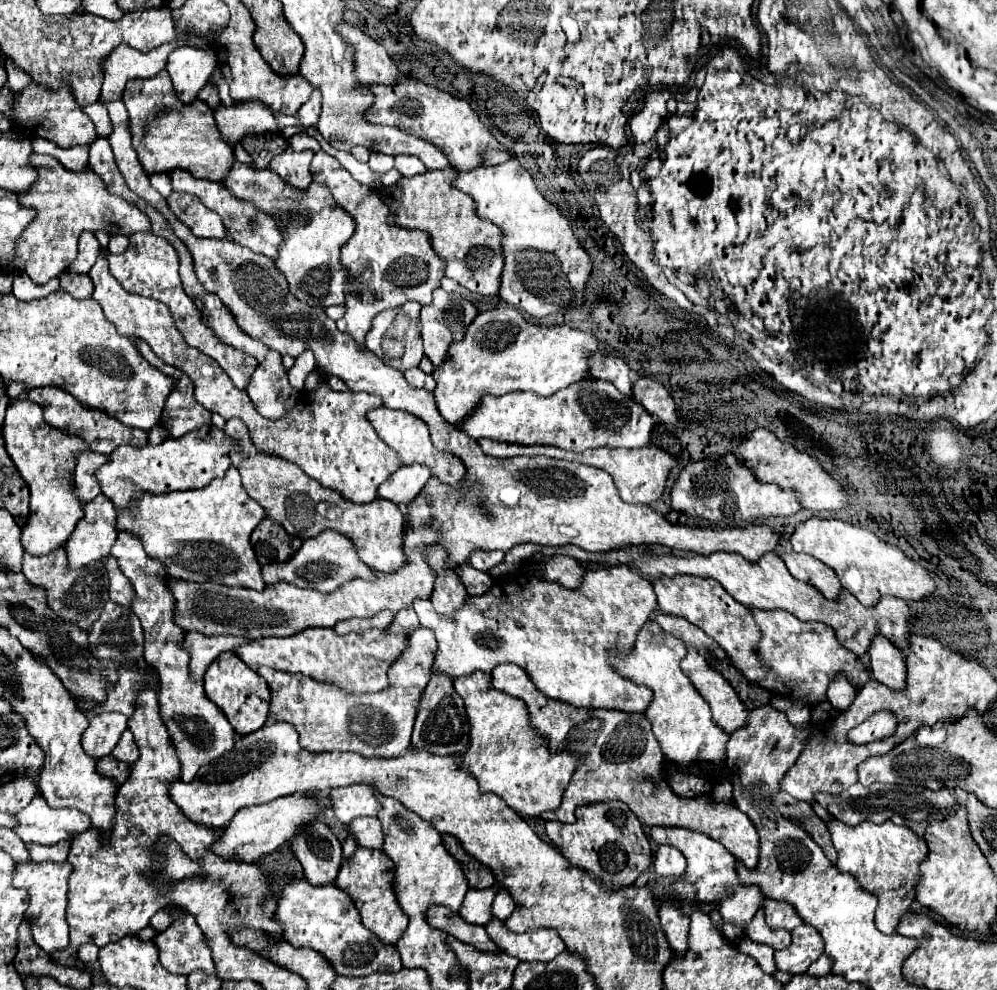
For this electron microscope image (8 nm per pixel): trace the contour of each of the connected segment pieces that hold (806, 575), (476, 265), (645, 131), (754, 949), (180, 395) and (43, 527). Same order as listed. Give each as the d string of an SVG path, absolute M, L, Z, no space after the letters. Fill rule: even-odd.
M789 540L783 542L781 558L785 560L789 572L795 578L801 578L803 582L813 584L815 588L819 588L823 592L825 598L831 598L831 600L837 598L837 594L841 590L841 584L839 584L837 574L829 566L825 566L817 558L811 558L809 554L797 554L797 552L793 552L791 546L789 546Z
M427 170L413 178L401 178L397 186L383 194L391 206L389 222L405 226L409 230L425 230L431 234L433 250L447 262L445 276L455 280L459 286L483 294L495 296L499 292L503 272L503 234L493 222L477 214L473 198L453 186L457 170ZM403 198L403 200L399 200Z
M667 89L653 90L647 94L647 106L645 110L635 113L629 120L629 126L635 144L648 144L655 142L654 134L659 126L664 126L669 118L669 102L671 92Z
M743 938L743 940L739 942L739 950L745 952L745 954L749 954L749 956L753 956L767 974L773 974L773 972L777 970L775 958L773 958L773 954L775 954L773 948L765 946L765 944L757 944L757 942L749 940L749 938Z
M135 340L135 346L151 366L155 366L163 374L175 378L175 388L165 402L165 410L163 410L163 416L161 416L161 426L165 426L169 430L169 434L173 438L177 438L177 436L187 434L189 430L197 430L199 426L211 424L211 412L205 410L201 404L197 404L195 398L193 398L191 378L185 372L177 370L175 366L169 366L161 358L157 358L151 352L147 342Z
M17 400L7 408L3 438L11 460L31 490L31 514L21 532L23 548L29 554L49 554L67 542L73 526L77 526L81 514L85 514L73 492L73 470L77 466L77 456L89 452L89 446L85 446L81 438L49 426L41 406L29 400Z

